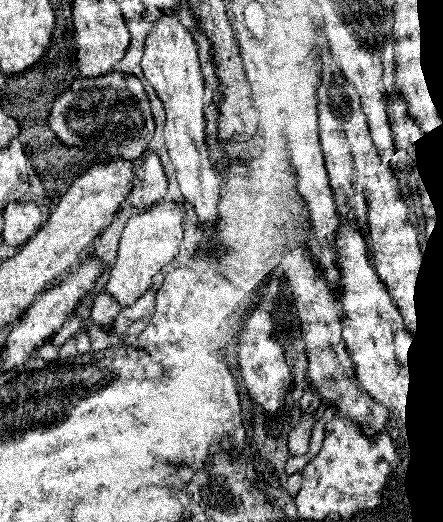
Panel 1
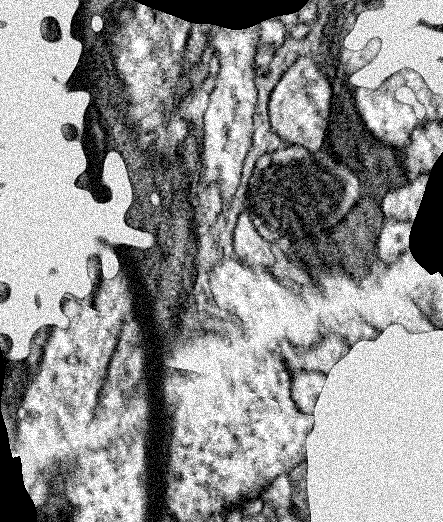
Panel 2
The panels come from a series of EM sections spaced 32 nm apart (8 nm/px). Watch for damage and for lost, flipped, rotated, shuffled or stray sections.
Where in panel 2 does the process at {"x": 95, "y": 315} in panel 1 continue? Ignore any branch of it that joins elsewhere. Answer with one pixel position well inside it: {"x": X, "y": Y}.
{"x": 333, "y": 357}

